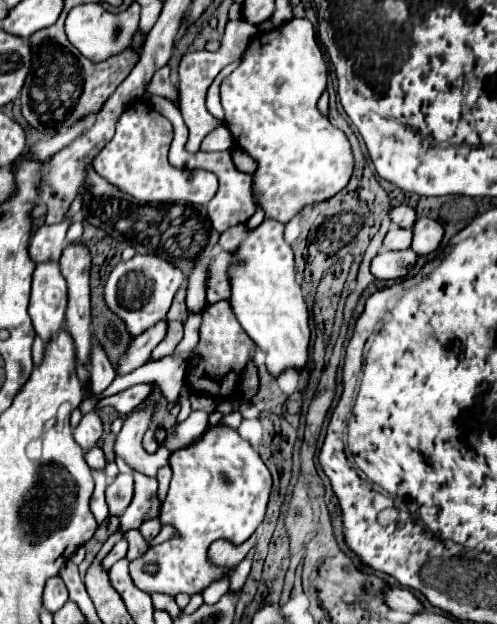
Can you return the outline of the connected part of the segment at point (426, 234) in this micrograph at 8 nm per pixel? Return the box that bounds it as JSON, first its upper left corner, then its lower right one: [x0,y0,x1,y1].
[410,217,444,255]

